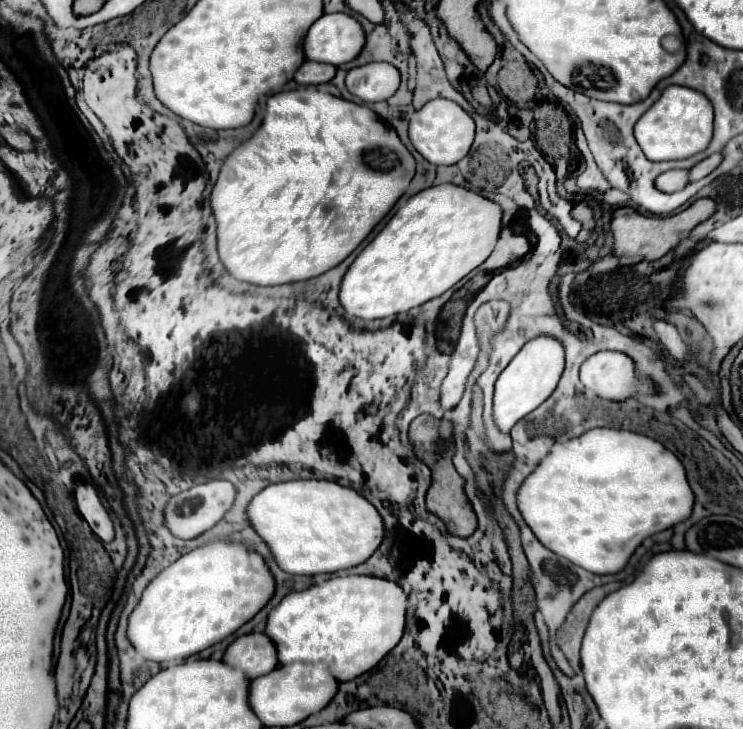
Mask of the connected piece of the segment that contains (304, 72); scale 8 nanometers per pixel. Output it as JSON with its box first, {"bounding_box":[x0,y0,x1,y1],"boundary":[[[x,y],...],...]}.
{"bounding_box":[294,62,336,86],"boundary":[[[304,62],[298,72],[294,74],[294,80],[302,86],[306,84],[324,84],[330,82],[336,74],[336,66],[330,64],[322,64],[322,62]]]}

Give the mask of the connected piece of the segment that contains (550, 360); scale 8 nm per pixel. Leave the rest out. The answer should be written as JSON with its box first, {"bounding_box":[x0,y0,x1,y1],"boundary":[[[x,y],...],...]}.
{"bounding_box":[494,336,564,434],"boundary":[[[540,336],[530,342],[512,358],[506,370],[496,380],[494,390],[494,422],[500,432],[510,434],[512,426],[526,414],[536,410],[556,388],[560,374],[564,370],[564,348],[558,340],[550,336]]]}

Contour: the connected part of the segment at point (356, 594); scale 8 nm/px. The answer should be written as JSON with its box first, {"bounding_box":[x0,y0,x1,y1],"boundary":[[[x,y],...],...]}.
{"bounding_box":[264,576,406,682],"boundary":[[[334,576],[300,592],[290,592],[268,614],[264,634],[272,638],[280,664],[322,662],[338,682],[374,668],[402,638],[406,594],[390,580],[374,576]]]}

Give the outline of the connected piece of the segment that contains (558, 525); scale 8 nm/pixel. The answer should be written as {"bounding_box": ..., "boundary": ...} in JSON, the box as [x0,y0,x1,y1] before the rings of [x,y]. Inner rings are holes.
{"bounding_box":[516,428,694,574],"boundary":[[[592,428],[588,432],[584,432],[582,436],[578,438],[572,438],[572,440],[564,440],[562,444],[556,444],[544,458],[542,462],[536,466],[536,470],[524,480],[524,486],[520,486],[518,494],[516,494],[516,502],[520,506],[520,514],[524,518],[524,522],[528,522],[530,530],[536,532],[536,538],[548,546],[548,550],[552,550],[556,556],[562,556],[562,558],[568,558],[572,564],[592,572],[592,574],[616,574],[620,572],[628,558],[634,554],[634,550],[642,544],[644,538],[656,534],[656,532],[662,532],[666,528],[672,528],[674,524],[686,520],[692,512],[692,504],[694,504],[694,494],[688,486],[688,480],[686,480],[686,472],[684,472],[684,466],[680,464],[680,460],[668,450],[664,448],[660,442],[648,438],[648,436],[642,436],[642,434],[636,434],[636,432],[628,432],[628,430],[614,430],[614,428]]]}

